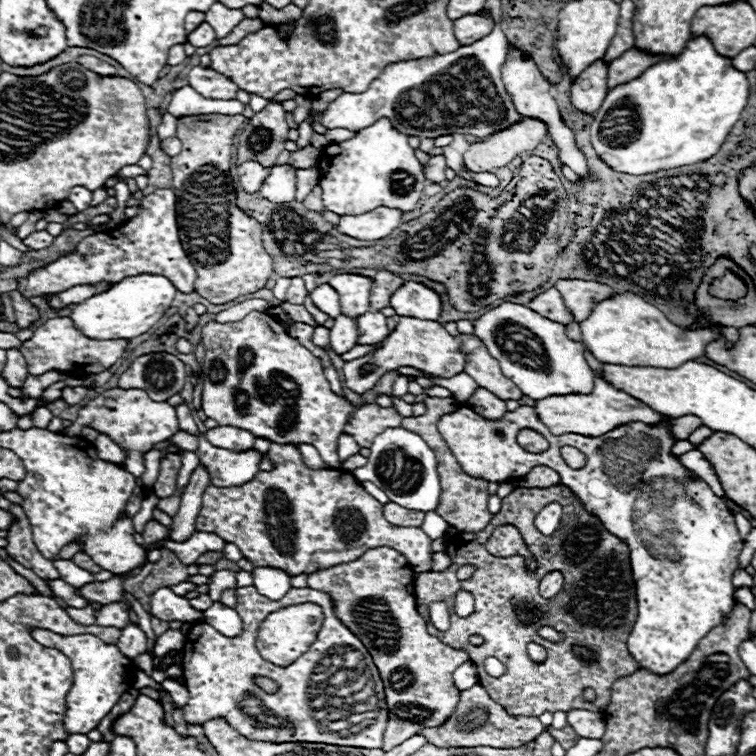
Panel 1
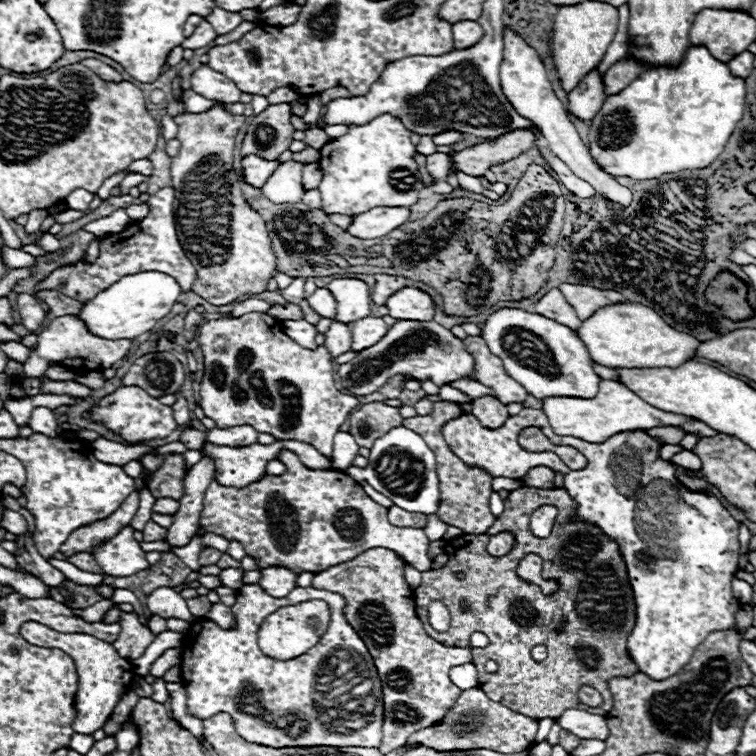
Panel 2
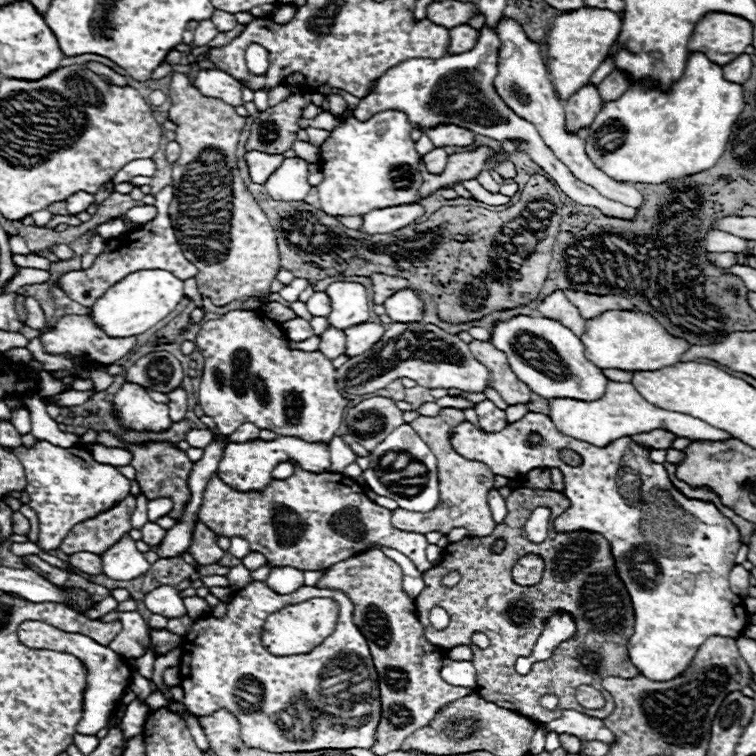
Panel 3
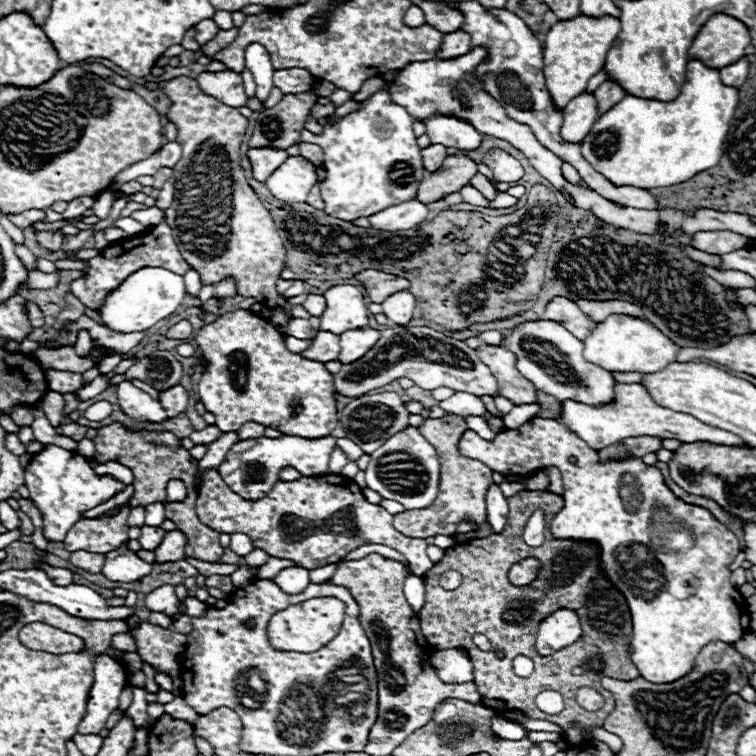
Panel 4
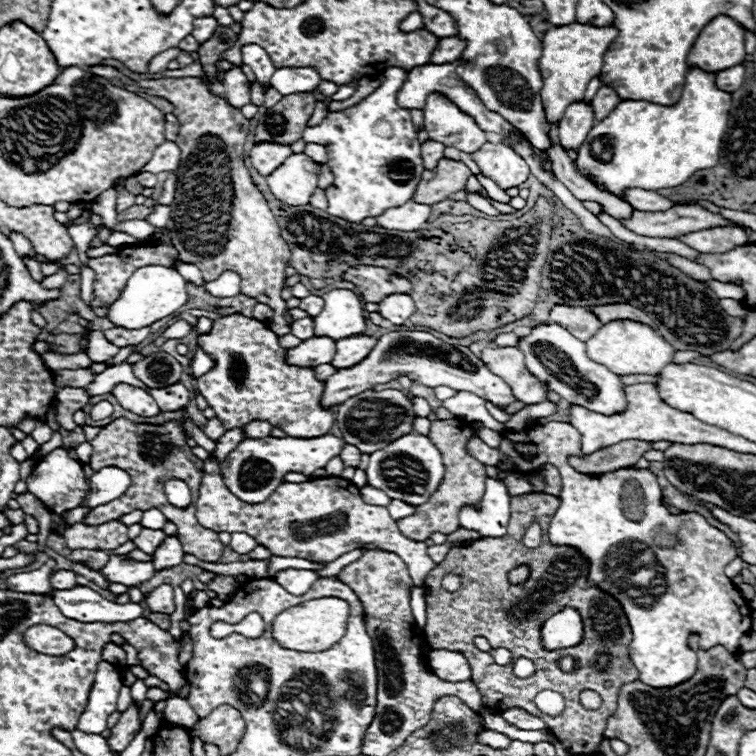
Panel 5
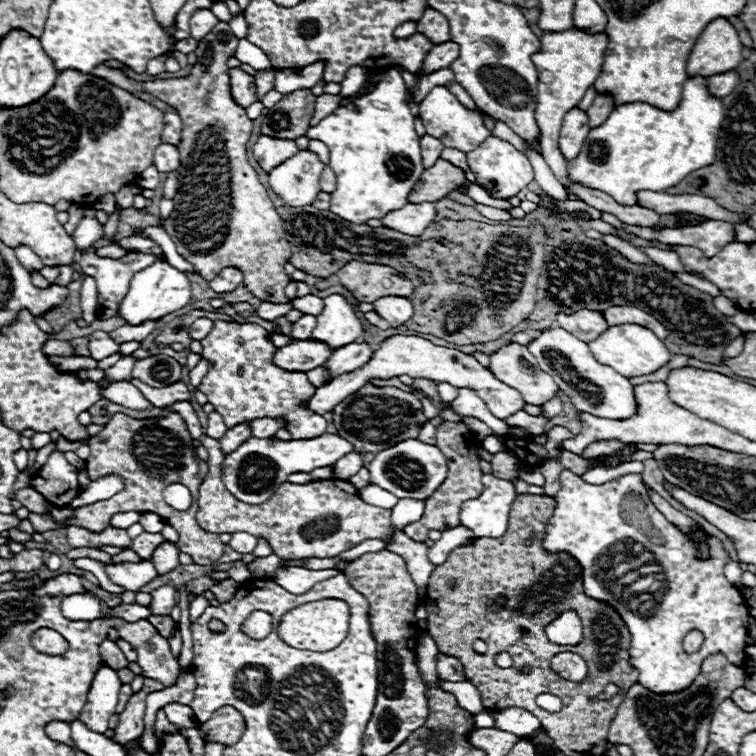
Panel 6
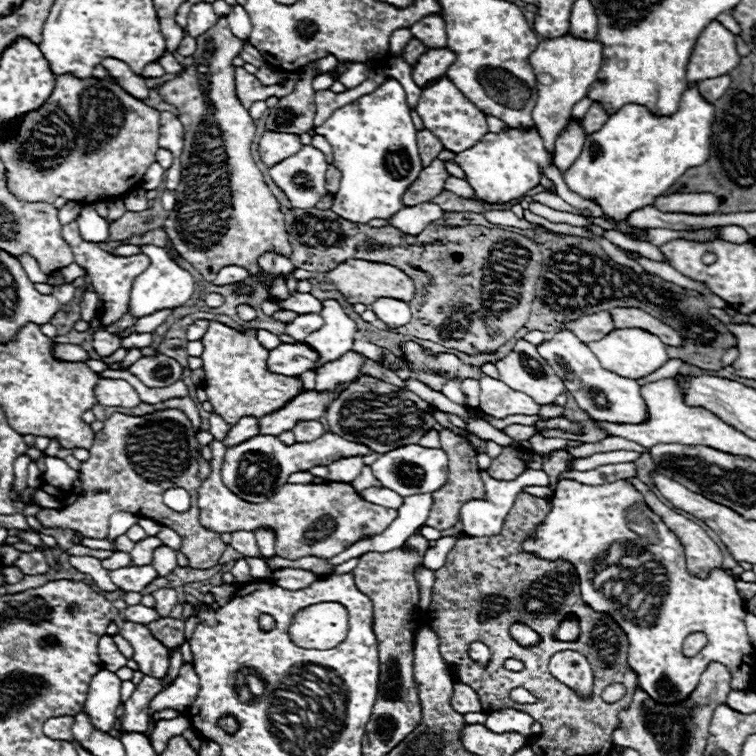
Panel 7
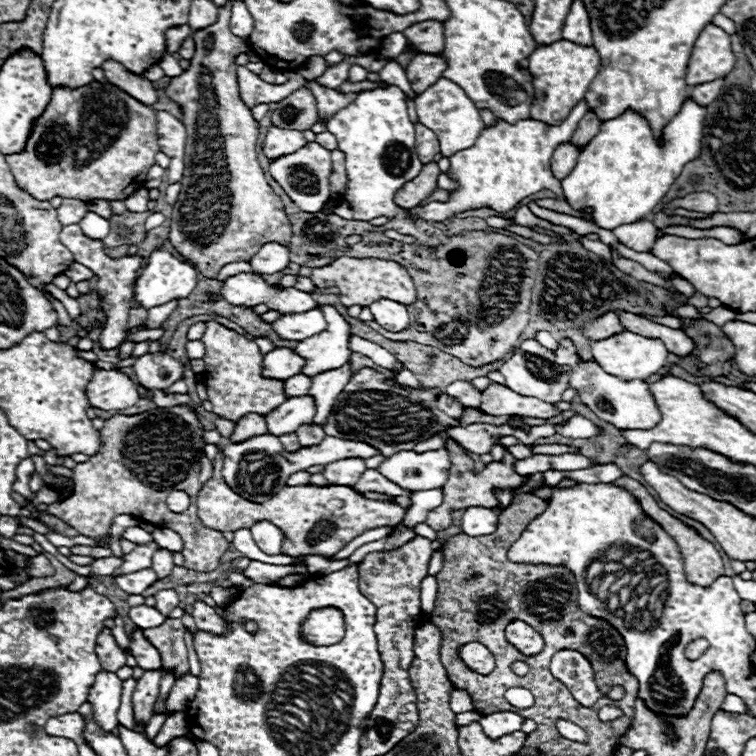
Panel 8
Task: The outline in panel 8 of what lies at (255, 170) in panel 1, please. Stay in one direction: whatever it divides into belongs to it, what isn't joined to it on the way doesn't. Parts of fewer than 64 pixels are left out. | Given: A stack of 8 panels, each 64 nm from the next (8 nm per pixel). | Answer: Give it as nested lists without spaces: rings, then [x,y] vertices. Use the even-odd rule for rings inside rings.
[[[270,126],[268,134],[264,138],[264,154],[270,160],[274,160],[276,156],[284,156],[288,152],[296,152],[296,148],[302,148],[304,144],[306,144],[304,132]]]

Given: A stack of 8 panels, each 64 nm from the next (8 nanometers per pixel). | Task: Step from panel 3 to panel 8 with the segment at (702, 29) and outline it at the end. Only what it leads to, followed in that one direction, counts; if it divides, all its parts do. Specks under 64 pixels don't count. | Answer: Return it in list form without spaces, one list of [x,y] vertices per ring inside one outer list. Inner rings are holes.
[[[708,24],[694,44],[686,68],[686,84],[696,86],[708,80],[724,78],[732,70],[734,60],[736,58],[730,48],[730,34],[714,24]]]

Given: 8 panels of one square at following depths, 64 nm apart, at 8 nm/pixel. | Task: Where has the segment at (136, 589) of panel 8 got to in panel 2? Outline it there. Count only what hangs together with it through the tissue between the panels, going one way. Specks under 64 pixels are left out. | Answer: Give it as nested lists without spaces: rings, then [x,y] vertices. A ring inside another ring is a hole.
[[[126,526],[112,540],[104,542],[100,548],[92,552],[104,574],[124,578],[150,566],[146,560],[146,552],[138,546],[132,532],[134,528]]]

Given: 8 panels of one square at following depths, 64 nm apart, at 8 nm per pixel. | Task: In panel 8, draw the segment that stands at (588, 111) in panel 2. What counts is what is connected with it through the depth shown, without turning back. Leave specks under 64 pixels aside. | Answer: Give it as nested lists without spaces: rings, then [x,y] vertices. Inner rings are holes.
[[[560,144],[560,148],[556,148],[556,152],[552,154],[552,160],[550,160],[550,168],[552,168],[554,178],[564,180],[572,172],[578,154],[580,152],[572,144]]]

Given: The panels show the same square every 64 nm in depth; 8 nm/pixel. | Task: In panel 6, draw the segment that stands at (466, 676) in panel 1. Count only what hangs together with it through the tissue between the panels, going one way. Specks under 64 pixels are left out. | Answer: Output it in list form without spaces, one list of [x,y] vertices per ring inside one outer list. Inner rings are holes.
[[[438,654],[438,674],[444,680],[450,680],[450,682],[464,680],[462,664],[456,658],[448,658],[448,656],[442,656],[442,654]]]

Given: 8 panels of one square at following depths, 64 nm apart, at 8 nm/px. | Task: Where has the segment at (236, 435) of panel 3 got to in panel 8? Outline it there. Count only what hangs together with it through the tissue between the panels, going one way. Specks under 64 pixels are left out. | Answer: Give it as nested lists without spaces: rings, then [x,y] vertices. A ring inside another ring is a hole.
[[[310,396],[286,400],[274,412],[266,414],[268,432],[274,436],[296,432],[302,424],[310,424],[314,416],[314,402]]]

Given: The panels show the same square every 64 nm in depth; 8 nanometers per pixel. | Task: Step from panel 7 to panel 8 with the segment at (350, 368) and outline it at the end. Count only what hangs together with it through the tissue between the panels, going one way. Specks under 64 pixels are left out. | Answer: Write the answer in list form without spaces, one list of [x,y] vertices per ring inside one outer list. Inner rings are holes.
[[[348,364],[344,368],[332,370],[332,372],[324,372],[320,376],[316,376],[312,380],[312,386],[308,390],[308,396],[312,396],[316,402],[316,414],[312,418],[312,424],[324,426],[328,414],[332,412],[332,406],[336,402],[336,396],[342,392],[342,388],[348,384],[352,376],[352,370],[348,368]]]

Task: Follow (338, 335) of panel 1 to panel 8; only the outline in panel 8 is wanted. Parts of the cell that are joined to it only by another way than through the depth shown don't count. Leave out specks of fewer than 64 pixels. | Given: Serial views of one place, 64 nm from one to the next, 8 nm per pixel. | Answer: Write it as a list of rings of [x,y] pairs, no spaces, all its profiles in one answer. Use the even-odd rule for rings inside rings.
[[[274,348],[272,352],[268,352],[264,356],[264,364],[262,364],[262,376],[264,378],[272,378],[272,380],[288,380],[294,374],[300,372],[300,368],[304,366],[304,360],[288,348]]]

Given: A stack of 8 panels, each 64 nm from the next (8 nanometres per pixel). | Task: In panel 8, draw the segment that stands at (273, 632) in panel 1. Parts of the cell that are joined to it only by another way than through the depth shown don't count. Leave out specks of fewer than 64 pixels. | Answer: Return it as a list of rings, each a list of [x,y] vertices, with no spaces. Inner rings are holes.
[[[334,607],[312,611],[302,626],[302,637],[315,646],[336,644],[344,636],[342,614]]]

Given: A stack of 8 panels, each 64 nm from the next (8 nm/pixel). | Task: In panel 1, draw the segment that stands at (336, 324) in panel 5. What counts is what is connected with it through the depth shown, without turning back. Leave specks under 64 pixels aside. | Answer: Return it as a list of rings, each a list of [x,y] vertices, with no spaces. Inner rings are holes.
[[[336,274],[328,282],[340,296],[340,312],[350,318],[358,318],[370,310],[372,280],[356,274]]]

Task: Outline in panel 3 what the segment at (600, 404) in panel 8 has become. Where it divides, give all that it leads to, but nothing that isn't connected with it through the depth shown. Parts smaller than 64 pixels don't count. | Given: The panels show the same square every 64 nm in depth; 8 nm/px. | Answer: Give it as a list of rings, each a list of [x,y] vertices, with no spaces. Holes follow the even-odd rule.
[[[516,316],[498,324],[492,332],[492,346],[508,354],[512,370],[532,388],[532,392],[544,398],[574,398],[584,402],[598,400],[606,394],[606,384],[610,380],[596,364],[584,358],[582,340],[560,322],[550,318]]]

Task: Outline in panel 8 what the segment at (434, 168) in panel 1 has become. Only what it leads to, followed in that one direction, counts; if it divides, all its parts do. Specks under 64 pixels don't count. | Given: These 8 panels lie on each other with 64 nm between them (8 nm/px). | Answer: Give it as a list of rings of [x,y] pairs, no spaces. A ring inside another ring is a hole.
[[[414,122],[414,130],[416,130],[416,154],[420,156],[422,164],[428,164],[440,152],[438,138],[430,128],[426,128],[420,122]]]

